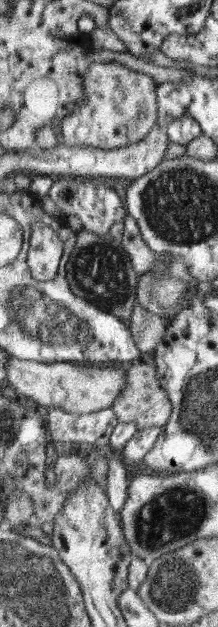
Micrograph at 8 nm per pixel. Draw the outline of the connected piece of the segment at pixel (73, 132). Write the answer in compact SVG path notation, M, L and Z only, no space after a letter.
M93 63L84 78L85 99L62 122L65 146L85 146L112 150L148 137L159 121L158 85L153 77L117 63Z

